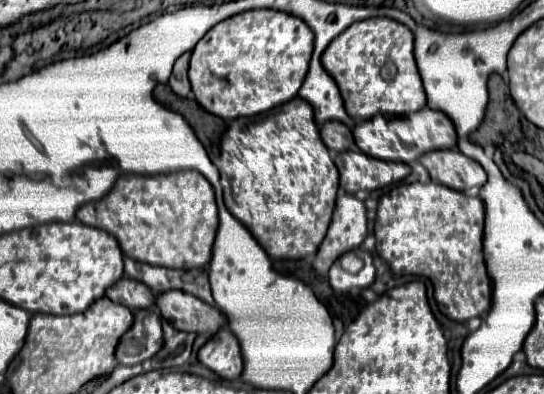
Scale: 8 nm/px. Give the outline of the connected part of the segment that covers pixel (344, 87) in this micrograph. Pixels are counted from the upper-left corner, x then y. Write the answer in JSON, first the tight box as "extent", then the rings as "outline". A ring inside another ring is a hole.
{"extent":[321,16,427,118],"outline":[[[385,16],[353,22],[323,52],[321,64],[333,76],[345,100],[347,112],[357,118],[375,114],[409,114],[427,106],[427,94],[413,56],[413,32]]]}

